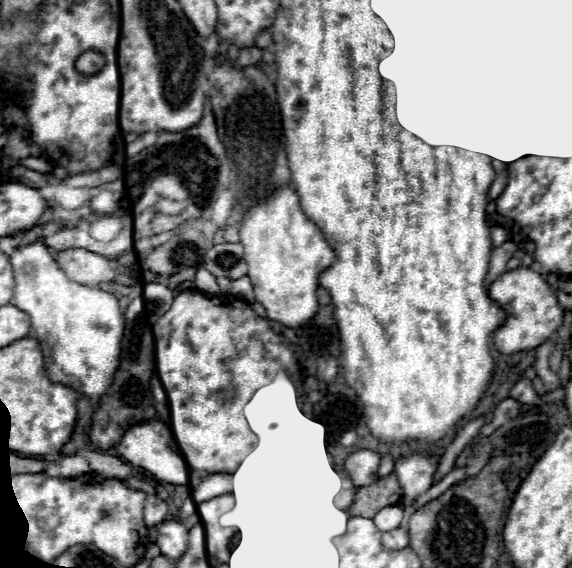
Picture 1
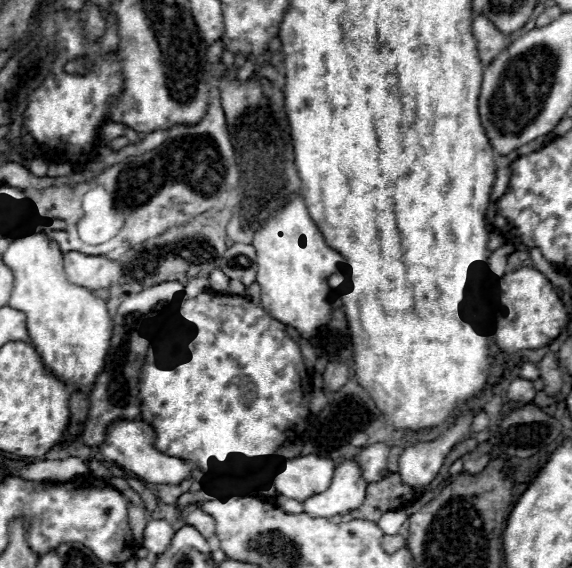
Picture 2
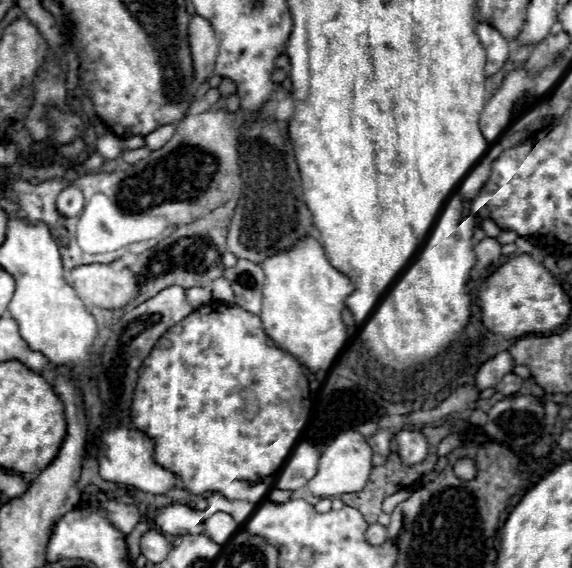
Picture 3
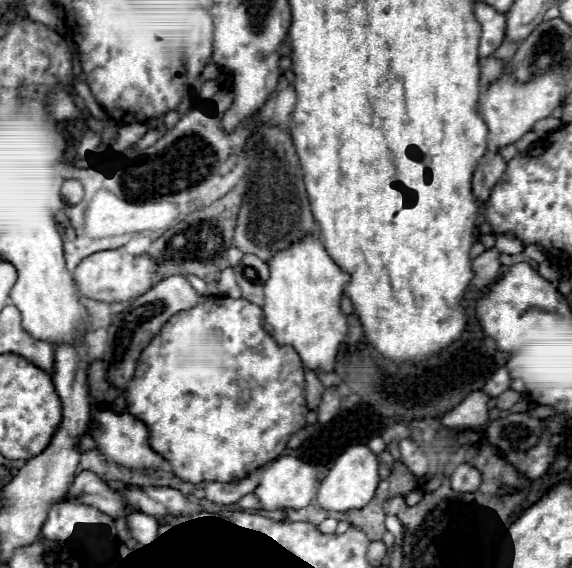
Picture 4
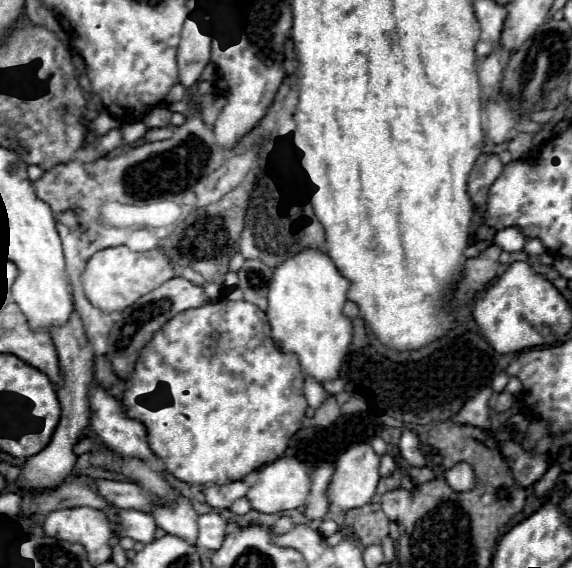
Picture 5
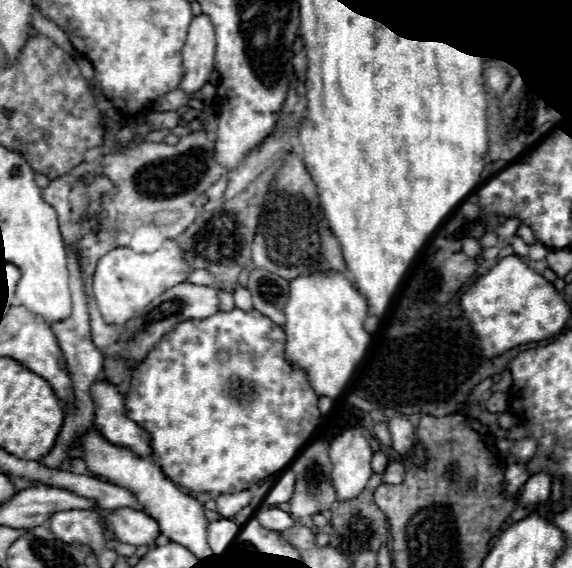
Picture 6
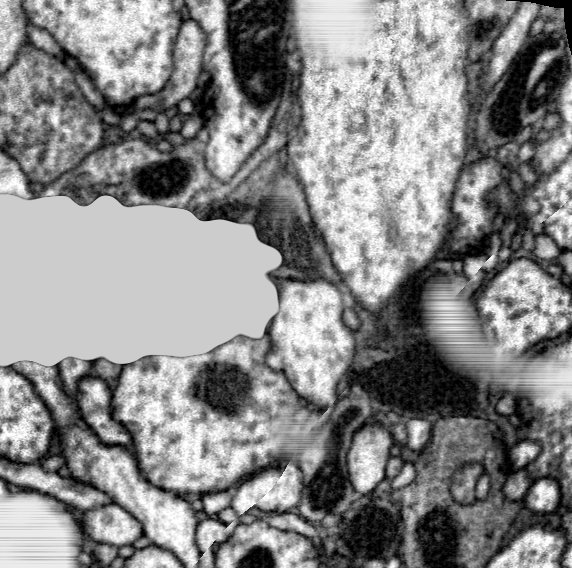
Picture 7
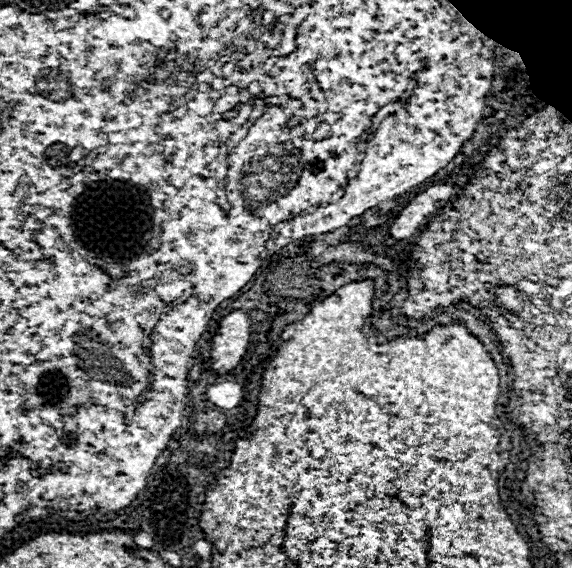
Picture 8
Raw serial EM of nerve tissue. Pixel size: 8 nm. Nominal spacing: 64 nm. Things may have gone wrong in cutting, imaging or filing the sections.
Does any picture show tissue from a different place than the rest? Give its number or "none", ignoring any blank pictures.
8

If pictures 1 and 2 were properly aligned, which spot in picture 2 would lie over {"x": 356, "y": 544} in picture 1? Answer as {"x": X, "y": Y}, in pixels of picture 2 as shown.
{"x": 360, "y": 544}

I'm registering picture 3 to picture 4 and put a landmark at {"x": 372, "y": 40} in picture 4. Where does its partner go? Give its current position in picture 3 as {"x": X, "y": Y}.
{"x": 374, "y": 53}

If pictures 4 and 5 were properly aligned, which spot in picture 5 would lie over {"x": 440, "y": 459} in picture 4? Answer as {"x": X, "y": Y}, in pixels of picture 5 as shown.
{"x": 440, "y": 459}

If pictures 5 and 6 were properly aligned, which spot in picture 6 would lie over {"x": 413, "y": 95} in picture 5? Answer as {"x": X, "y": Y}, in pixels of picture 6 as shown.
{"x": 420, "y": 101}

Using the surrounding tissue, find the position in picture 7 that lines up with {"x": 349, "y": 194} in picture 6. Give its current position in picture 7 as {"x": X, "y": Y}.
{"x": 333, "y": 192}

